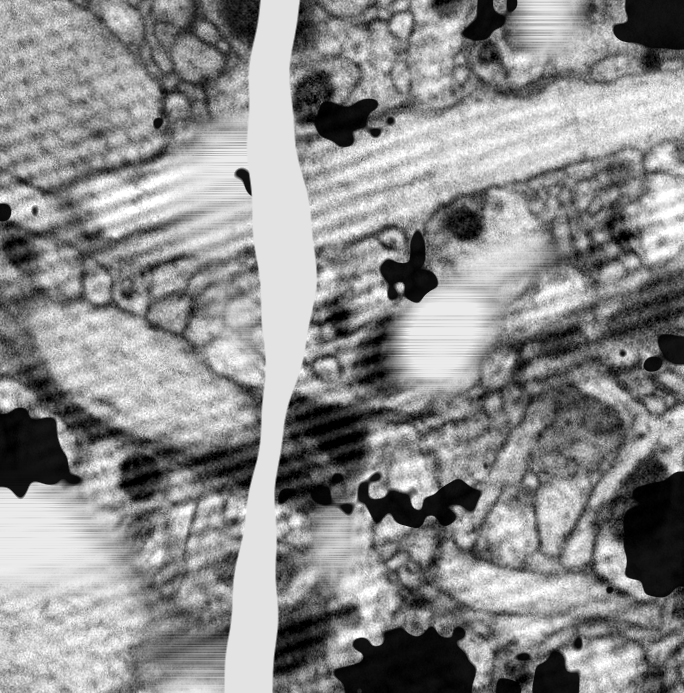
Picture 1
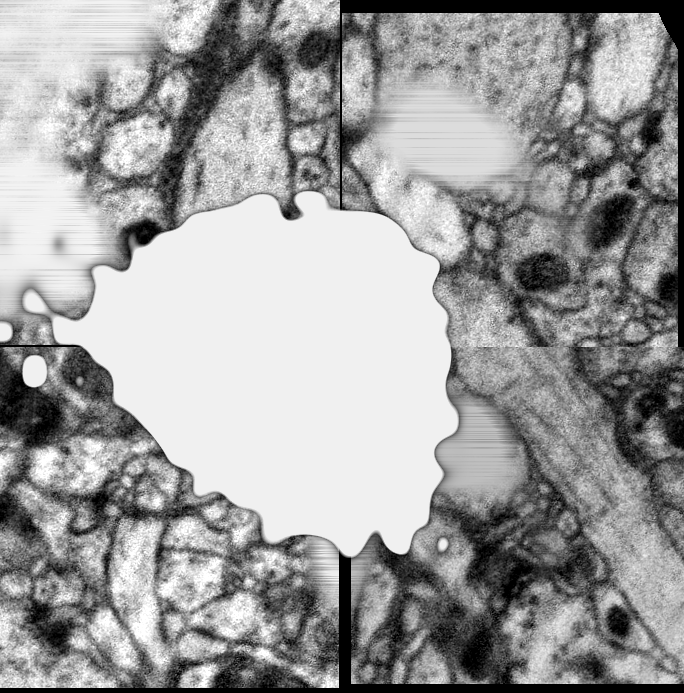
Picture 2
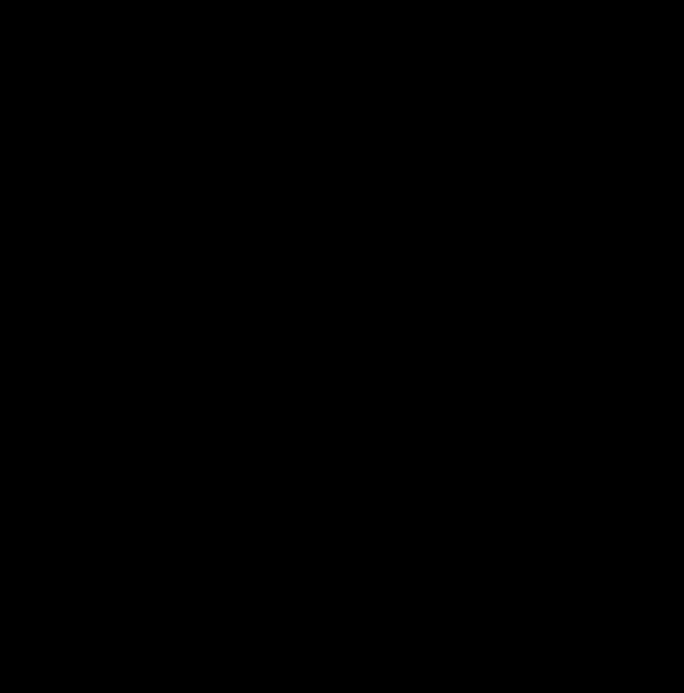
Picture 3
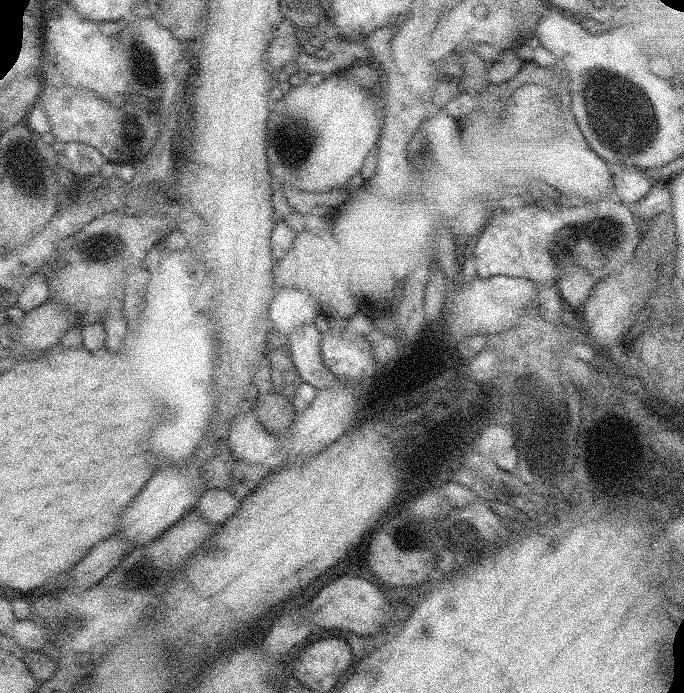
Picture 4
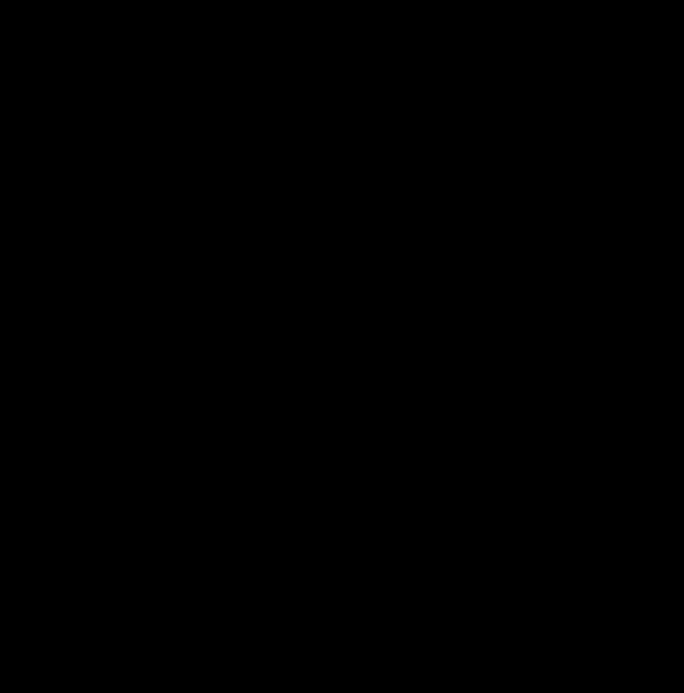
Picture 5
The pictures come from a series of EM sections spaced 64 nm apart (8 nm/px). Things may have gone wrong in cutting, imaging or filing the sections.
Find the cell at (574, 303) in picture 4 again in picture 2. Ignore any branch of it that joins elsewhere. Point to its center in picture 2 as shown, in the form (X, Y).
(190, 533)

